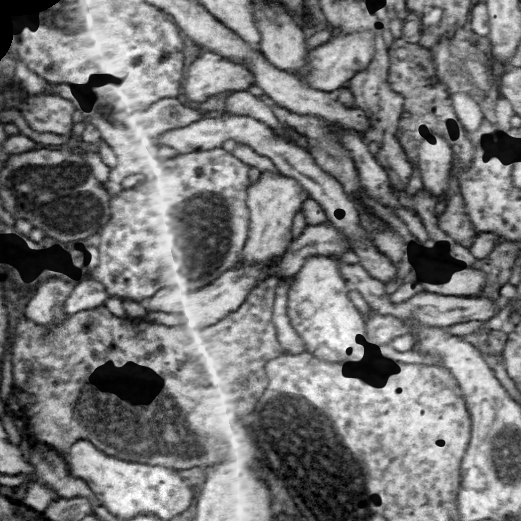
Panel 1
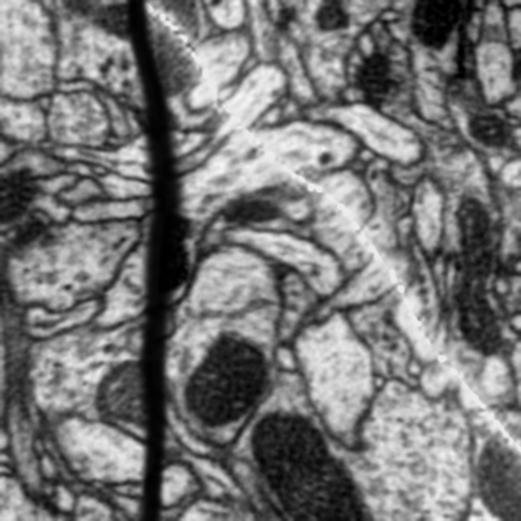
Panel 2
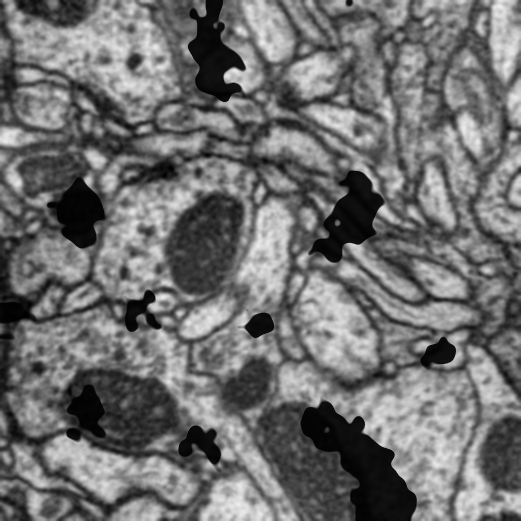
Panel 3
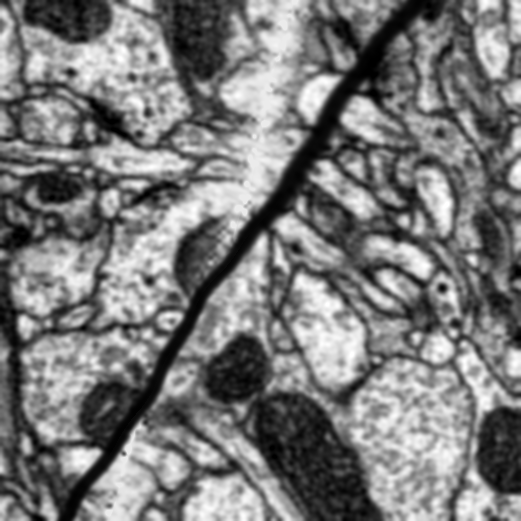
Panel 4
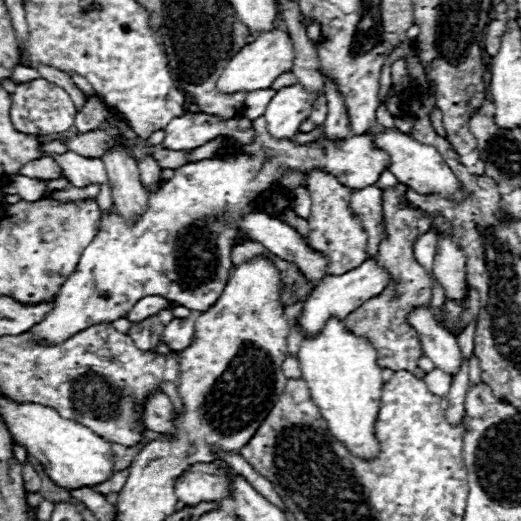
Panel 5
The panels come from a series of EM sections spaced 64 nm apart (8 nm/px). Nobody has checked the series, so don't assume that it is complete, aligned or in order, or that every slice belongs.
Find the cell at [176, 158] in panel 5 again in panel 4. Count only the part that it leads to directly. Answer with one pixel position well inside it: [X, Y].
[218, 168]

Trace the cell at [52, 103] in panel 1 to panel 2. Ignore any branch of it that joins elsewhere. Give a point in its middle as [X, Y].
[74, 119]

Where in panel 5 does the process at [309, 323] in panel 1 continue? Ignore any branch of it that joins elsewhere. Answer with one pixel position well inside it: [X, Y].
[343, 374]

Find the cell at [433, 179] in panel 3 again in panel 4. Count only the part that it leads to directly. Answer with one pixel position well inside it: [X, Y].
[435, 193]

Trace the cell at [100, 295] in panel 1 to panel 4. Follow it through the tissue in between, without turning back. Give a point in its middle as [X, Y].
[78, 317]

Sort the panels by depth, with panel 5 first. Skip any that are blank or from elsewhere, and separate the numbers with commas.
5, 2, 4, 3, 1

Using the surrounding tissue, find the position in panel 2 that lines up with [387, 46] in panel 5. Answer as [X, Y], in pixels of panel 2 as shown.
[351, 29]

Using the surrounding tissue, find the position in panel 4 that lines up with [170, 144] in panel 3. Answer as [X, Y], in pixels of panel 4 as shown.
[174, 162]

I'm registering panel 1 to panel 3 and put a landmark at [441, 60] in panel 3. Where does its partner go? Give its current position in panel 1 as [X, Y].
[441, 58]

